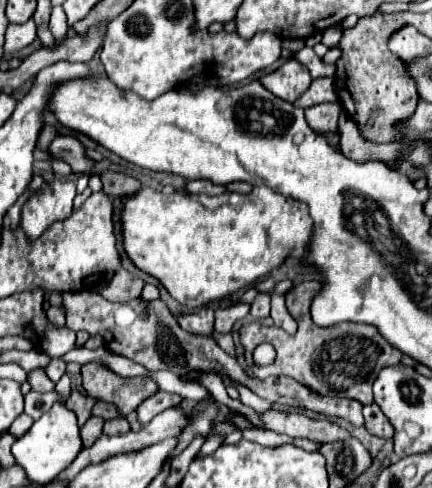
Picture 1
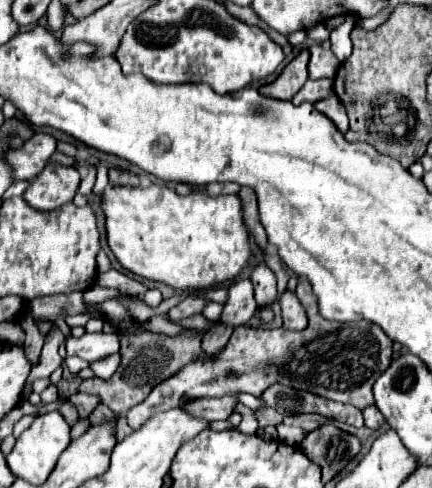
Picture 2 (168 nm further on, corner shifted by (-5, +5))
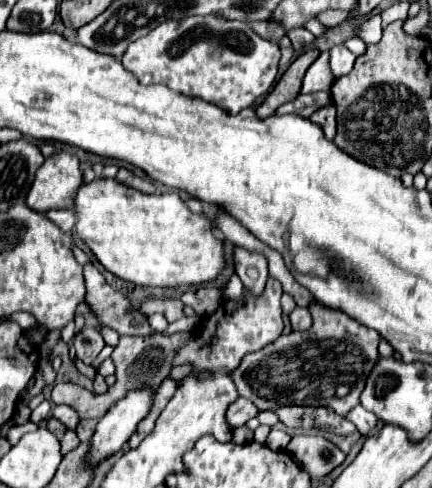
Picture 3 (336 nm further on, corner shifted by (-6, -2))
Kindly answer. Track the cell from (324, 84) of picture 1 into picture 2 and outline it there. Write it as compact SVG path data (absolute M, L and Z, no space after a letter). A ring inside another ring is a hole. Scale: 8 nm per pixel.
M308 80L298 94L294 94L294 98L290 100L292 104L302 104L302 102L318 102L318 100L324 100L328 96L334 94L334 88L332 88L332 80Z

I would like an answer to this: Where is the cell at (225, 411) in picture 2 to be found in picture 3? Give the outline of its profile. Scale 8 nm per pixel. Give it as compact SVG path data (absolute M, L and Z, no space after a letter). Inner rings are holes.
M239 397L235 403L231 403L231 407L227 407L225 419L227 419L227 423L229 423L231 427L241 427L241 425L245 425L251 417L255 417L257 413L259 413L259 409L253 407L251 401Z

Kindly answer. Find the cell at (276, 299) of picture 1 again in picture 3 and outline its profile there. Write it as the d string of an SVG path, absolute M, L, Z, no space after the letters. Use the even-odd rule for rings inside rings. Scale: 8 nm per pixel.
M295 307L291 311L291 315L289 315L289 321L291 321L293 331L307 331L311 327L311 323L313 323L309 311L303 309L303 307Z

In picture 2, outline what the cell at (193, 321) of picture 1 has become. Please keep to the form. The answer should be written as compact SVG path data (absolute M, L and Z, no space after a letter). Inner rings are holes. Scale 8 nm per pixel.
M188 296L188 298L182 300L178 306L174 306L174 308L168 310L168 318L170 318L170 320L178 320L178 318L192 316L192 314L200 314L204 306L206 306L206 300L202 300L202 298L190 298L190 296Z

